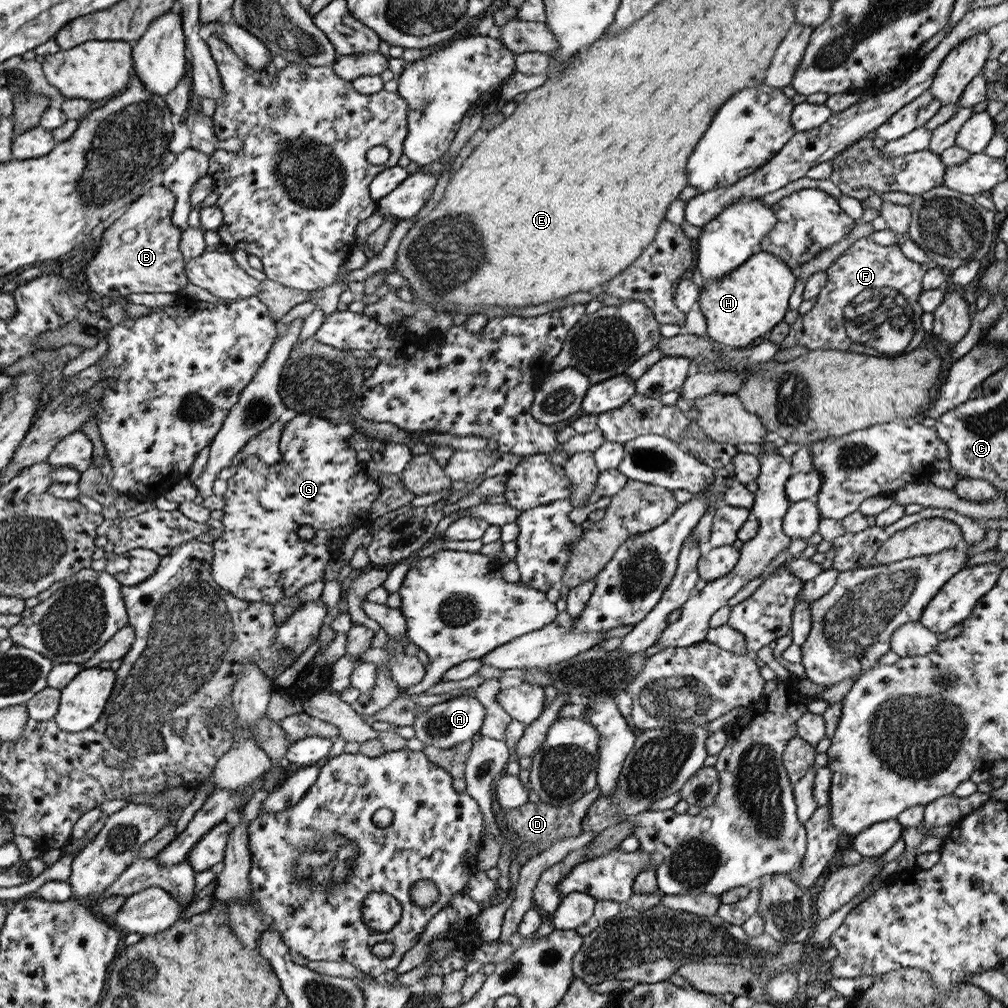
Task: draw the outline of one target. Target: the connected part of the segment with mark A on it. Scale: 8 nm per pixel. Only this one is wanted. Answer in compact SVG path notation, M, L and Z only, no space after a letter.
M460 695L445 702L422 707L413 722L415 737L425 745L445 749L466 742L481 732L485 717L484 705L473 695Z

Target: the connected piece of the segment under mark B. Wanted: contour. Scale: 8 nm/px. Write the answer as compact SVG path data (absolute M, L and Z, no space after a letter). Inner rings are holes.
M155 182L143 195L132 202L129 210L113 222L104 232L104 240L86 266L86 280L90 291L98 297L126 298L130 294L178 293L188 284L184 252L182 252L182 230L172 225L172 211L176 196L164 184Z

